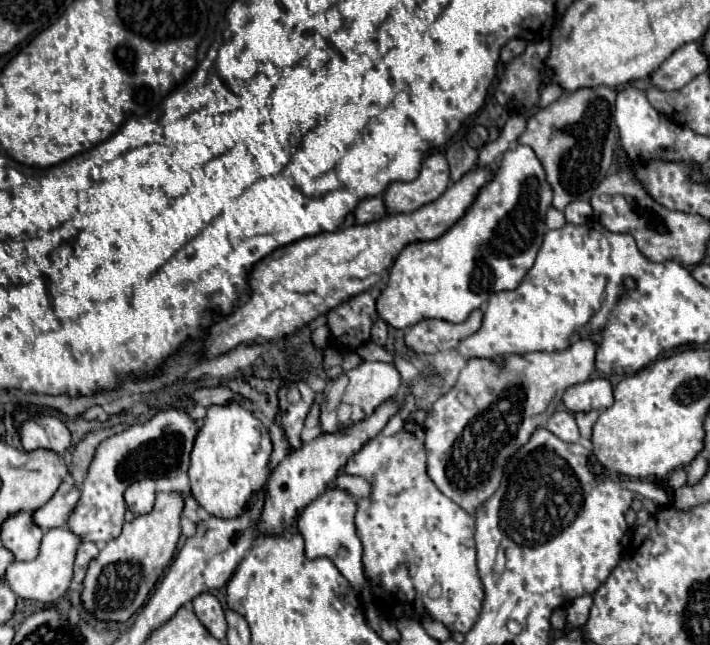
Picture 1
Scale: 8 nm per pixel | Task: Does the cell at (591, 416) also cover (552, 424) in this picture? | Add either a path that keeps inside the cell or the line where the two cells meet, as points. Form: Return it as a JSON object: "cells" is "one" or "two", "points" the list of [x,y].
{"cells":"two","points":[[574,414],[580,431],[581,441]]}

